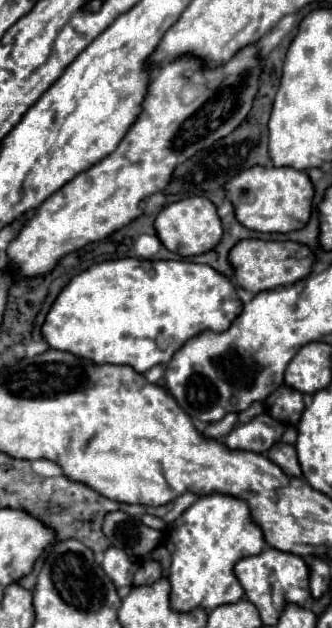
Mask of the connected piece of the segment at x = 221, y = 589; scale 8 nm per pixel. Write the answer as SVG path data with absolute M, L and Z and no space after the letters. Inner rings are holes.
M213 493L213 495L201 495L179 519L173 521L173 525L167 529L165 537L165 547L171 551L173 563L169 569L169 581L171 581L171 607L177 611L191 611L195 607L203 607L207 611L213 611L219 605L227 603L237 603L243 599L243 587L237 581L233 567L237 561L259 555L265 547L265 537L261 527L253 521L249 505L245 499L233 497L233 495L223 495L223 493Z

